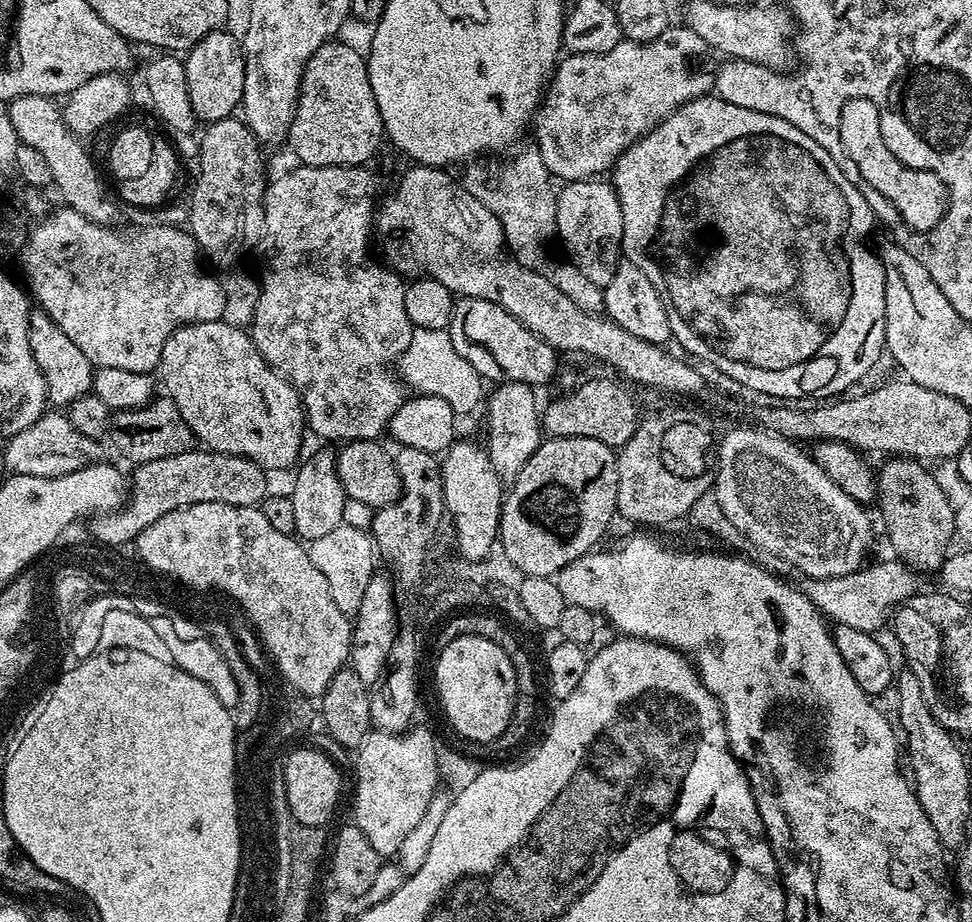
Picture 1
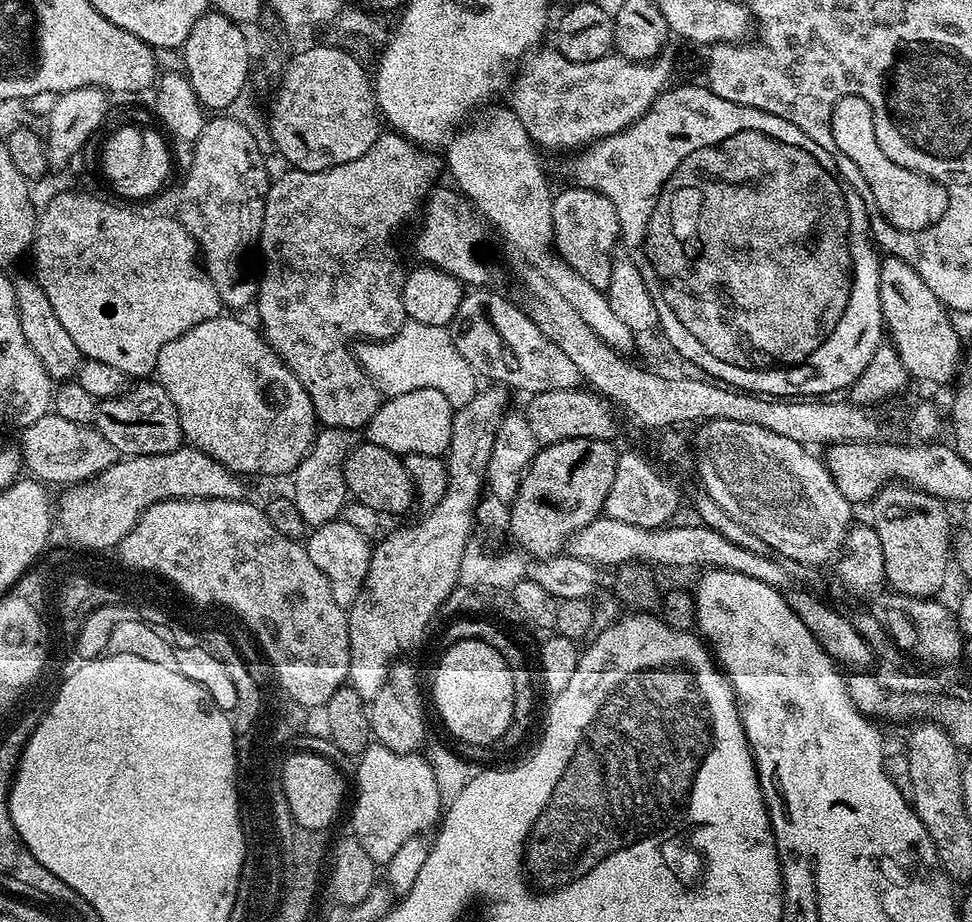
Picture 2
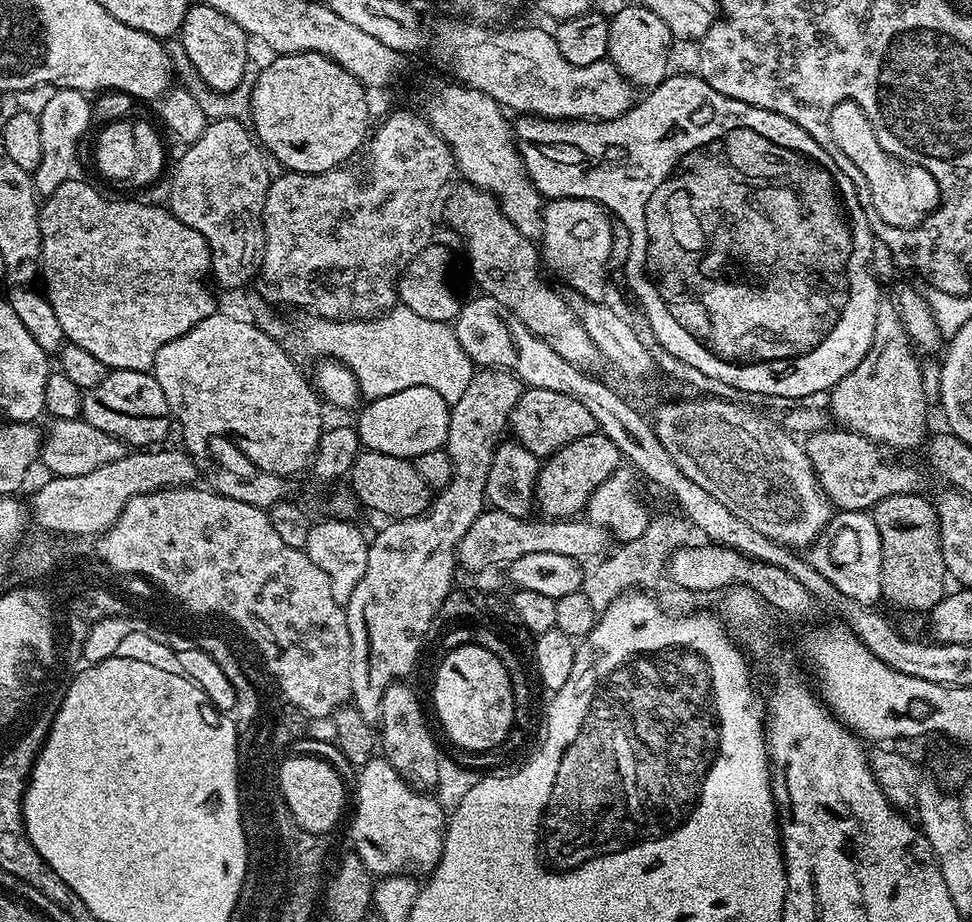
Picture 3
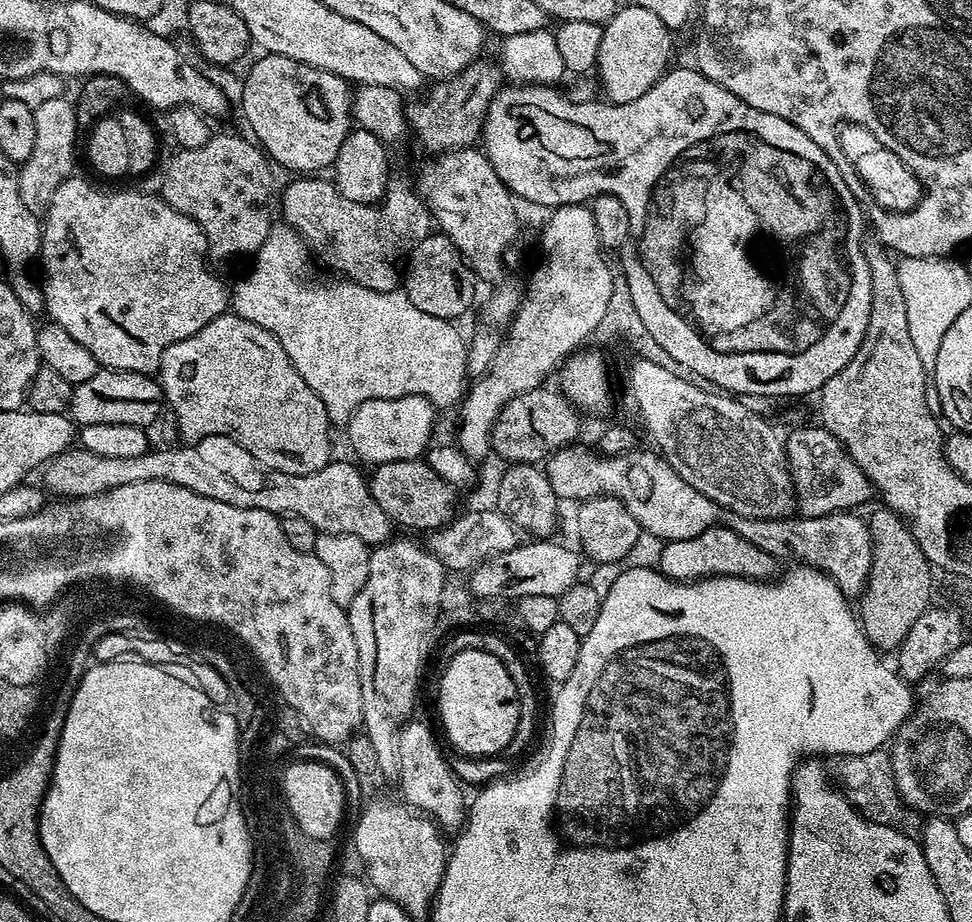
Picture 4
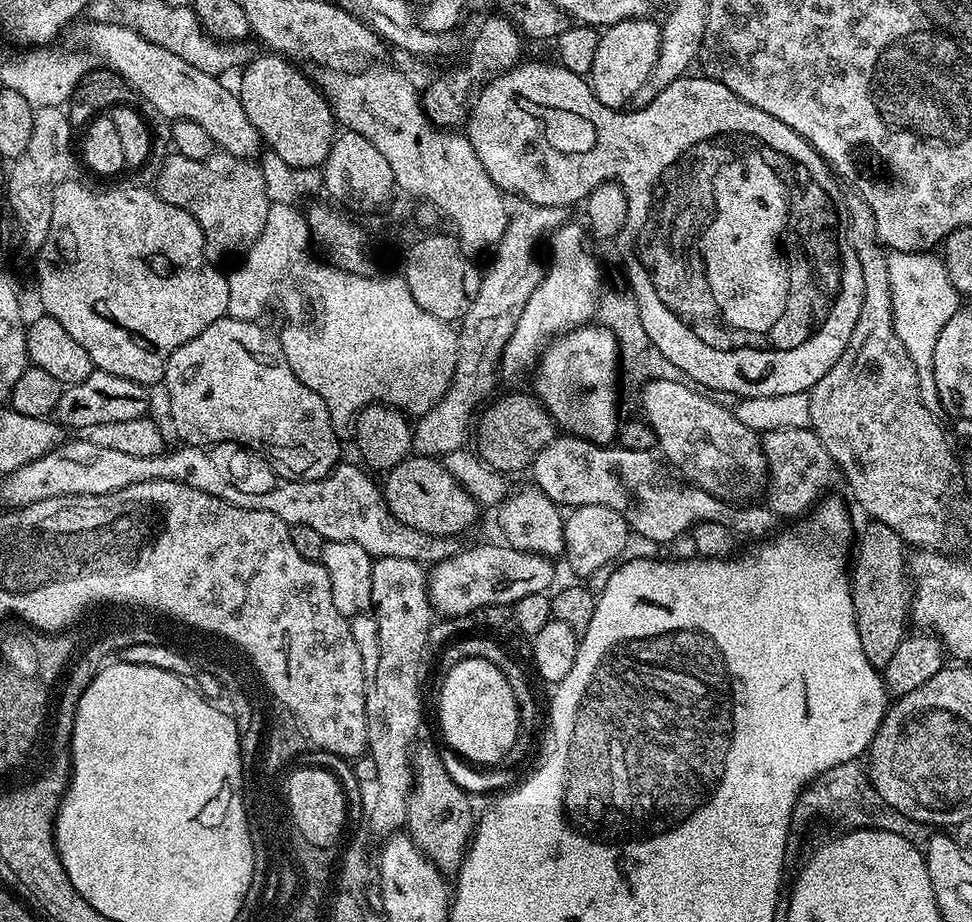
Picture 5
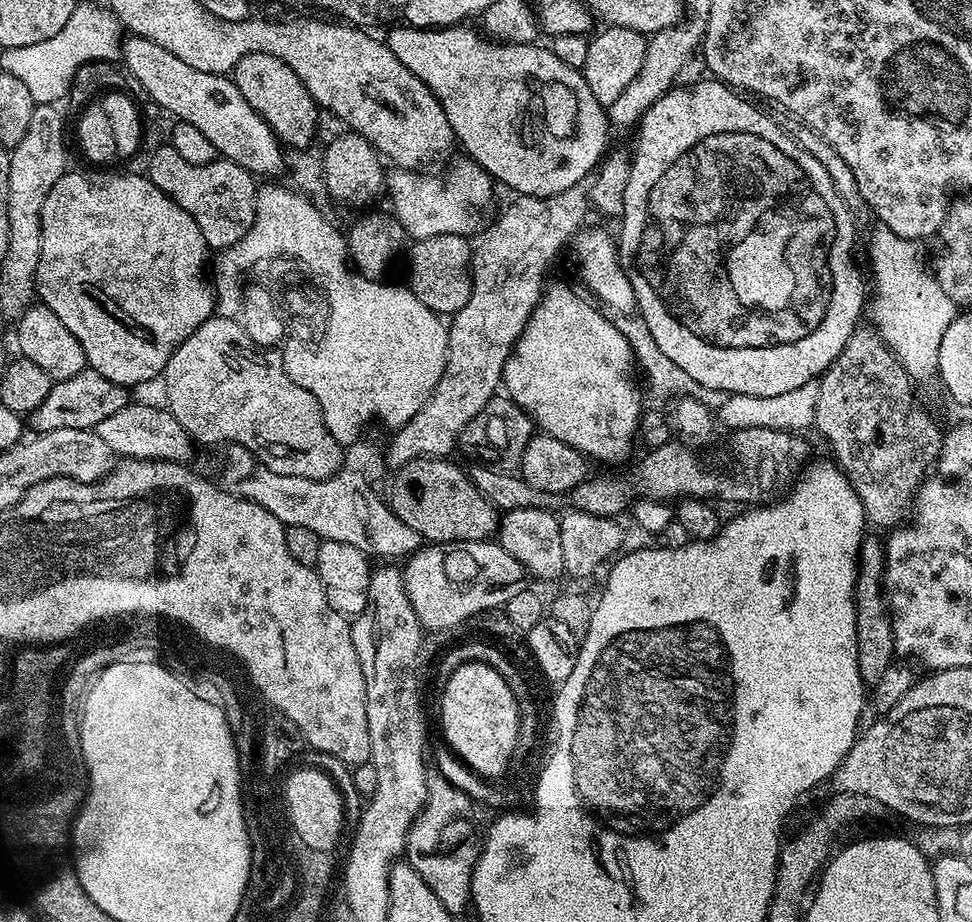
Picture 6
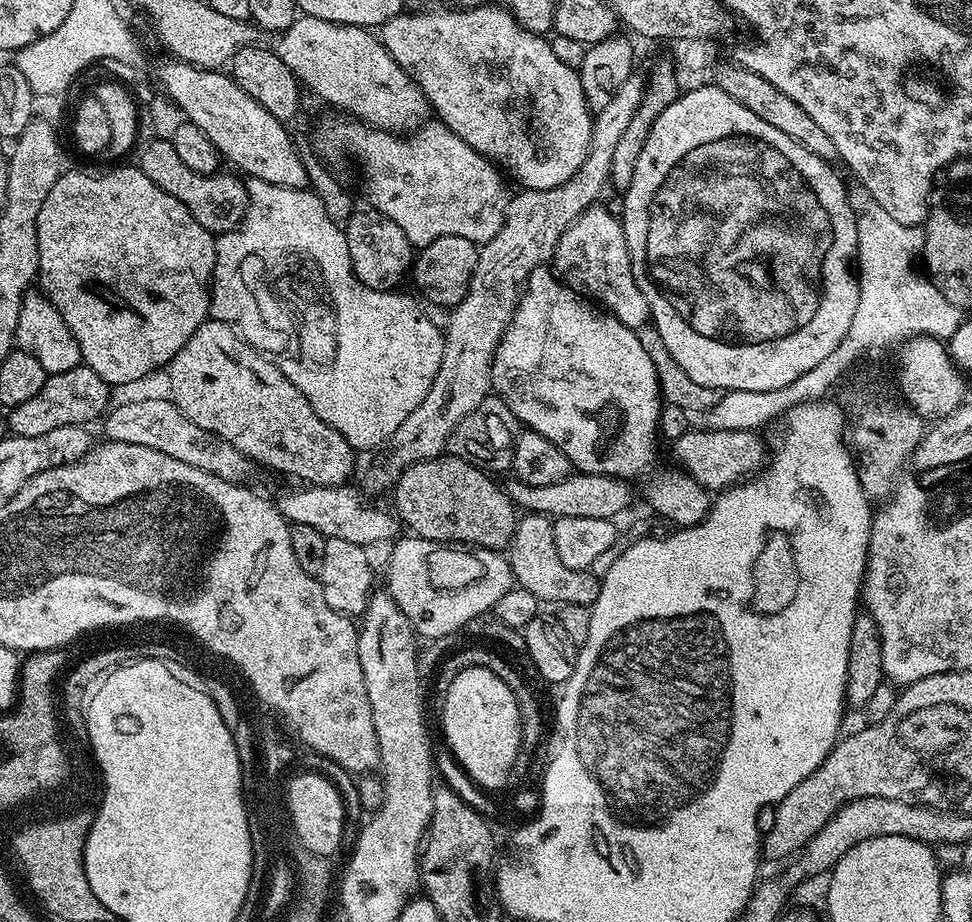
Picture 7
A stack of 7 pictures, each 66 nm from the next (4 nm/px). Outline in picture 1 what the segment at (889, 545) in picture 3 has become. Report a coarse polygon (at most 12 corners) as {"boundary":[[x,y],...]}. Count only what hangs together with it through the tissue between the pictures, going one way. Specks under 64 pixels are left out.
{"boundary":[[907,456],[885,461],[876,500],[893,553],[939,573],[953,501]]}

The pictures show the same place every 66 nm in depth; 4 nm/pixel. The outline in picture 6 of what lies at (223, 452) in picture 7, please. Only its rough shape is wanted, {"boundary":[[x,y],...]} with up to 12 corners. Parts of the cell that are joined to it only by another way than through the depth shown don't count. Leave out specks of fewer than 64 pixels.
{"boundary":[[130,402],[94,429],[117,457],[188,462],[167,408]]}

